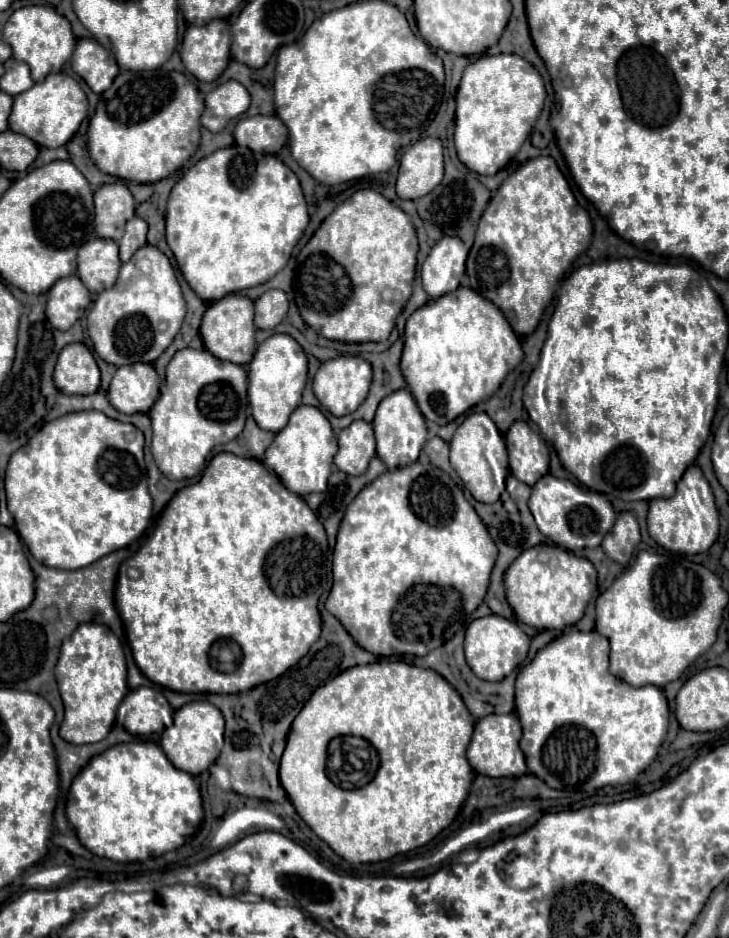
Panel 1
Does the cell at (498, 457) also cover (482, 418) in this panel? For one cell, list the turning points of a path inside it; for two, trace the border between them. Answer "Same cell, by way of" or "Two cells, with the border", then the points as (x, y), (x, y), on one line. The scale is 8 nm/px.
Same cell, by way of (492, 429)

